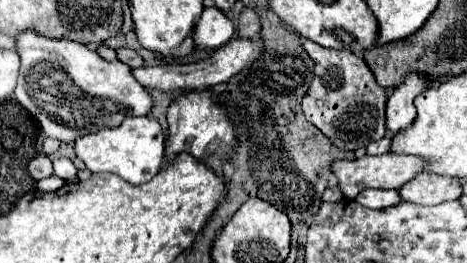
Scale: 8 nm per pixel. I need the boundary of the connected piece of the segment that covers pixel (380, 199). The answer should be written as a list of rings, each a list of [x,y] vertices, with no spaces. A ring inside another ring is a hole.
[[[365,189],[363,193],[359,193],[359,197],[355,197],[355,201],[369,207],[369,209],[385,209],[389,205],[397,205],[401,201],[401,197],[395,189],[391,189],[391,191]]]

